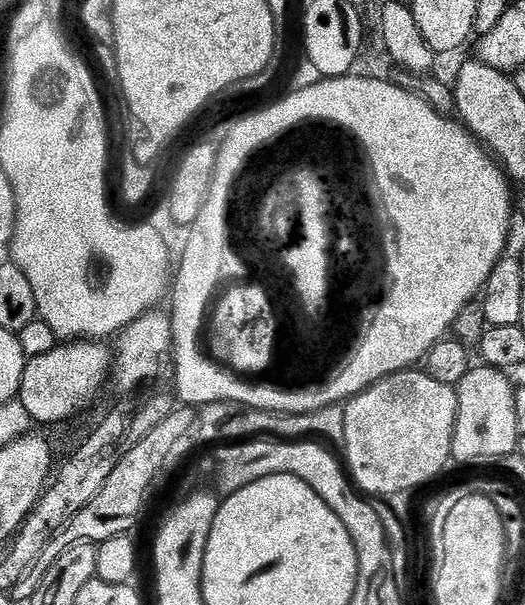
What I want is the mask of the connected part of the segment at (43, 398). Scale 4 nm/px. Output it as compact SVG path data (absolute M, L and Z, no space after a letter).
M70 340L27 361L18 398L24 408L28 408L28 416L35 423L66 422L101 392L111 374L112 350L109 345L98 340Z

